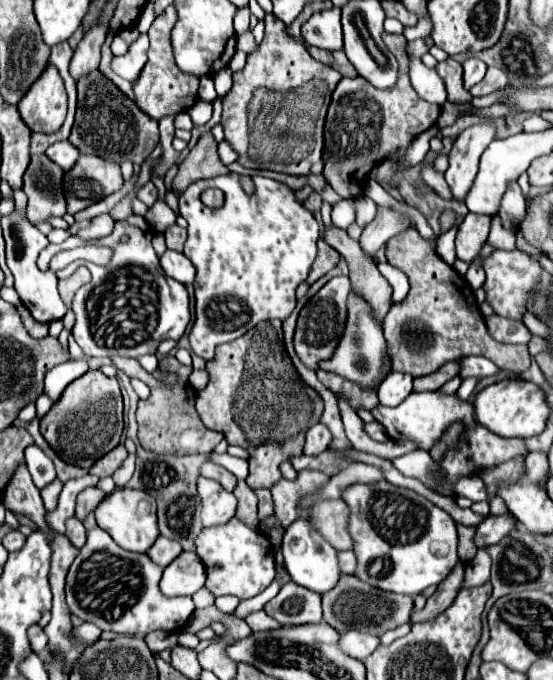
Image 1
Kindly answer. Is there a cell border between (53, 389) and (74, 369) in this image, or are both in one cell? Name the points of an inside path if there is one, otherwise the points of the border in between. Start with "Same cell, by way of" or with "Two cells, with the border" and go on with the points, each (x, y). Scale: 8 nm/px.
Same cell, by way of (62, 378)

